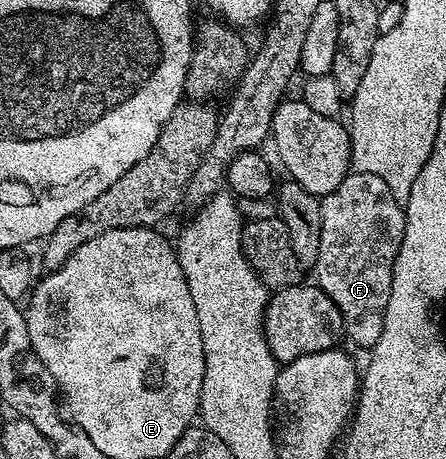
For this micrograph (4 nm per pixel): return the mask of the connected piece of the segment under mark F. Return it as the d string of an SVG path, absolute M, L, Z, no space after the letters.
M348 173L345 180L341 180L341 184L337 184L337 188L333 188L333 192L322 195L321 198L321 244L317 252L317 260L313 267L315 273L314 281L319 289L323 290L329 300L333 300L333 304L337 304L337 308L343 317L343 333L346 341L352 342L355 346L364 346L370 348L377 344L377 340L381 340L381 328L385 324L385 308L389 304L389 296L391 295L391 285L393 284L393 264L397 260L397 252L401 248L401 240L405 236L405 224L407 223L407 215L404 207L397 200L393 200L393 192L389 188L389 184L385 184L385 180L381 180L381 176L369 176L368 174Z

